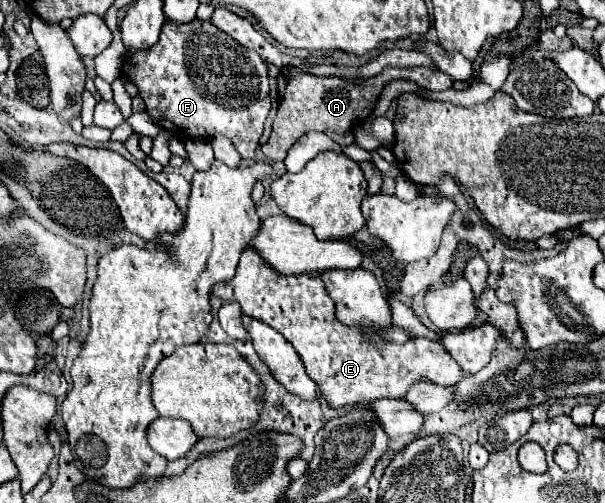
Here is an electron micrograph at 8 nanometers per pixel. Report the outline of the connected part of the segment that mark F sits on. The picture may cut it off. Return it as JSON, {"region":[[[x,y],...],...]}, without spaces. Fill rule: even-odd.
{"region":[[[166,22],[156,46],[126,54],[124,76],[140,90],[146,112],[158,126],[178,138],[206,138],[224,134],[244,160],[254,160],[272,100],[268,64],[252,50],[240,46],[212,22]]]}

